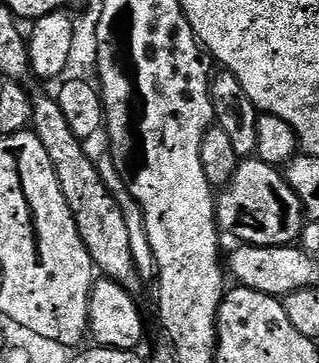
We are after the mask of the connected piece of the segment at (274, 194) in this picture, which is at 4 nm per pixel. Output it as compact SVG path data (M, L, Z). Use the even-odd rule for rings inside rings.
M256 158L242 159L233 172L229 183L220 189L216 197L217 227L222 233L234 236L242 245L254 244L260 248L284 248L292 245L301 235L303 213L299 198L284 175L274 165L265 164Z

